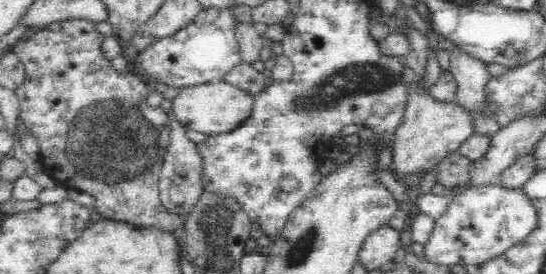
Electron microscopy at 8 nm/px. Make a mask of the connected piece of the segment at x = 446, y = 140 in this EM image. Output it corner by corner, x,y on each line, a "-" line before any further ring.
412,28
411,31
405,31
405,36
409,38
413,51
408,56
406,67
411,67
415,73
415,81
407,83
407,104
403,114
402,122
396,127
394,131
390,153
392,153
391,160
387,164
392,164
393,168
399,174
417,173
427,171
432,168
436,163
439,163
447,154
453,153
459,149
459,146
473,135
475,129
475,110
467,108
457,101
438,101
431,93
431,88
425,87
425,63
427,63
429,42
417,29

